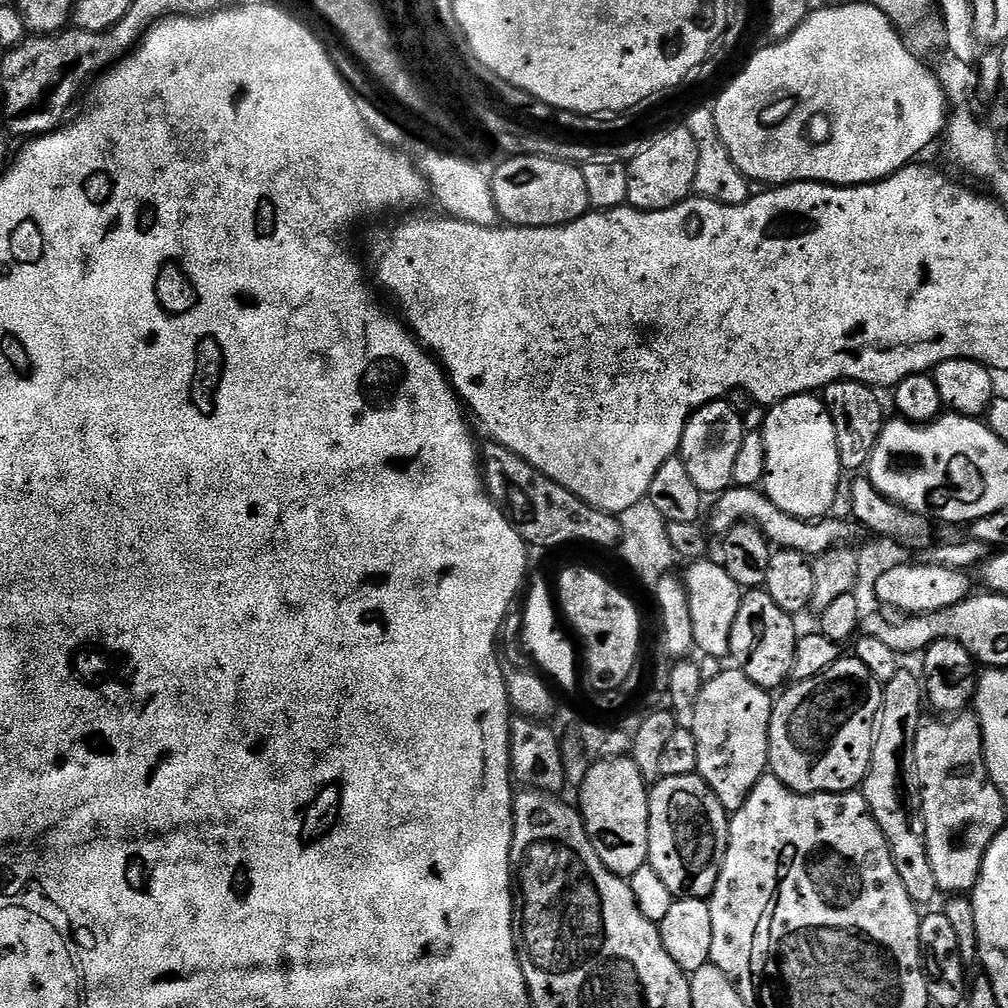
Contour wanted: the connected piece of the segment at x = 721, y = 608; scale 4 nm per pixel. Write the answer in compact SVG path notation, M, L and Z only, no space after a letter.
M696 558L691 561L688 573L682 579L688 590L690 618L692 619L692 638L697 649L701 648L708 656L724 656L730 653L730 630L734 618L738 618L738 606L742 589L725 570L723 563L716 564L709 558Z

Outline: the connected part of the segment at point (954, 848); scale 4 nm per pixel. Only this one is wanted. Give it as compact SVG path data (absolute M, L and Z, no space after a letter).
M956 714L951 718L936 718L940 720L932 720L921 723L919 730L916 731L916 741L914 742L914 762L918 766L918 782L920 783L920 800L924 804L922 806L922 814L924 815L924 825L926 826L926 850L930 858L930 870L934 870L934 882L937 889L944 894L968 894L976 884L976 879L980 873L982 866L982 858L986 854L986 850L990 846L990 842L1000 829L1005 827L1004 808L1006 801L1002 798L1002 794L998 790L998 786L990 778L988 767L984 761L984 735L980 729L980 718L975 714Z

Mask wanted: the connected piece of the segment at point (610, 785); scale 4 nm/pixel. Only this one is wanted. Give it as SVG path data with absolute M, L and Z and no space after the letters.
M627 755L597 759L578 788L578 811L590 842L615 876L630 877L638 866L648 863L649 791L640 767Z

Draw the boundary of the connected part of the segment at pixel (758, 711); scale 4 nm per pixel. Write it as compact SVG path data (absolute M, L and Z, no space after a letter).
M739 670L720 672L701 688L690 709L690 727L698 742L696 772L714 790L718 802L729 812L737 812L750 790L769 771L768 731L773 697Z

